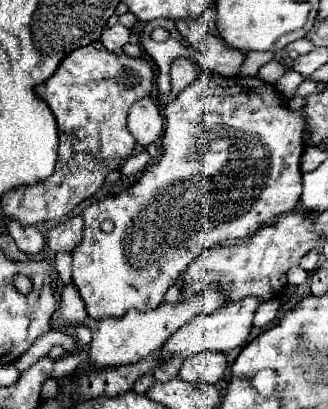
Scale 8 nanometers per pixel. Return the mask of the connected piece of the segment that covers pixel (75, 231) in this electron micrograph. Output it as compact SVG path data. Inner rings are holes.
M74 217L54 229L48 231L48 247L52 253L58 251L74 251L74 247L80 243L84 231L82 217Z

